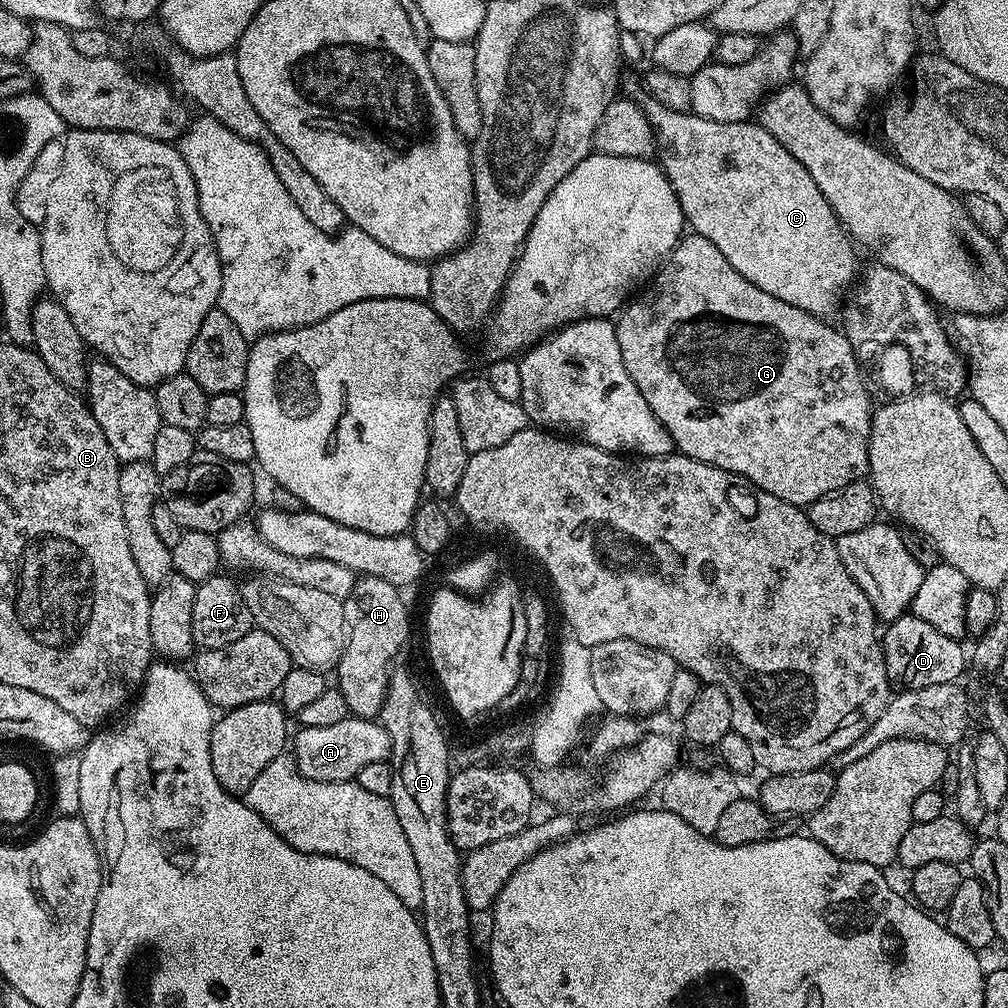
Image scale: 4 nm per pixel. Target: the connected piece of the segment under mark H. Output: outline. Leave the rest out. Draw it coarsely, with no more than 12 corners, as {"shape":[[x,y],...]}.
{"shape":[[360,576],[334,669],[353,717],[384,708],[408,640],[401,589]]}

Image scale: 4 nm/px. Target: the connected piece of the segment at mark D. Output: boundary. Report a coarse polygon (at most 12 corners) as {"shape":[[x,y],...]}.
{"shape":[[911,614],[882,632],[897,689],[955,684],[961,641]]}

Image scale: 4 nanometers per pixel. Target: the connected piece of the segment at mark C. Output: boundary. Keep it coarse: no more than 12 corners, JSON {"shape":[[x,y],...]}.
{"shape":[[642,107],[687,227],[828,318],[854,244],[751,119]]}

